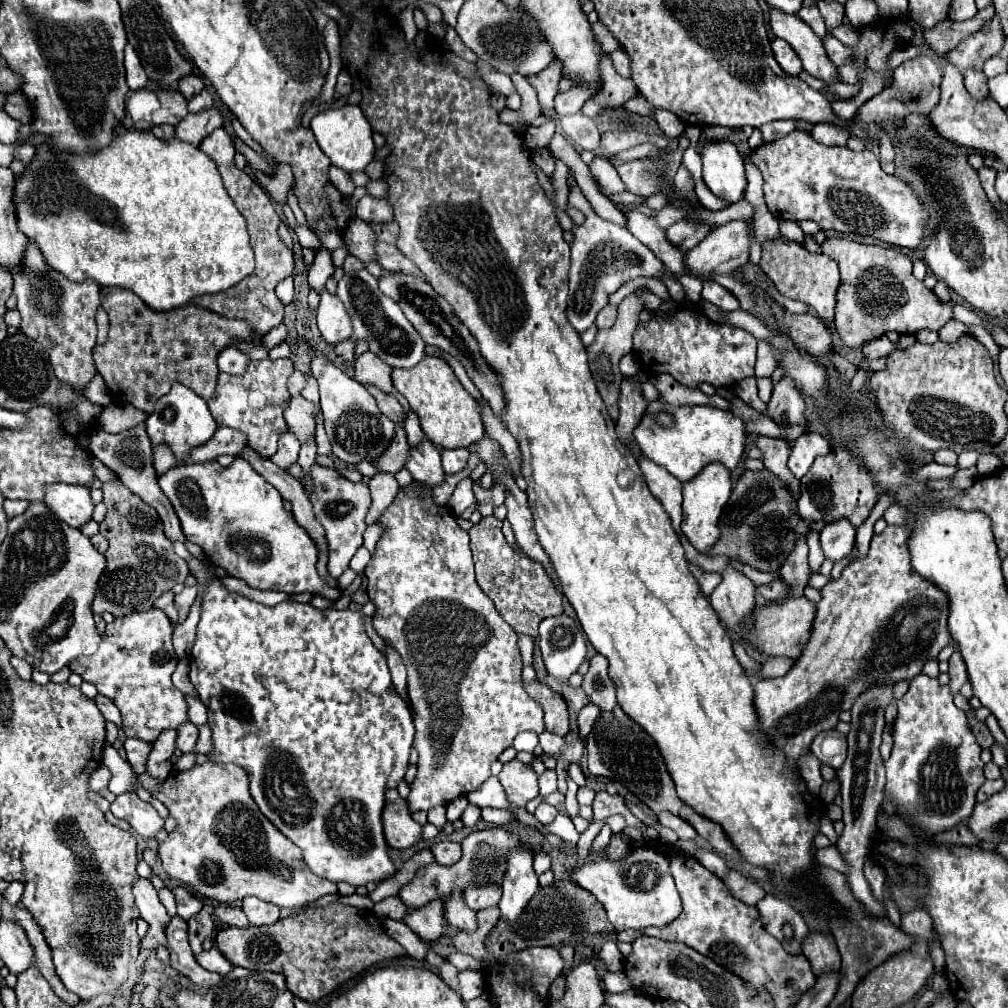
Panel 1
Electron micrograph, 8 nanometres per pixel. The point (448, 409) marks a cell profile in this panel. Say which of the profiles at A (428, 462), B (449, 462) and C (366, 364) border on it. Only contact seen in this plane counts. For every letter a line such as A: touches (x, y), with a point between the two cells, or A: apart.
A: touches (434, 443)
B: touches (455, 447)
C: touches (392, 380)

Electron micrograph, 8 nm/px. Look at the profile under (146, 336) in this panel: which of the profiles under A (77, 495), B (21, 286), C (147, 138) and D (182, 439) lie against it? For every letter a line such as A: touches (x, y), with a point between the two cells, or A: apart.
A: apart
B: touches (93, 359)
C: touches (144, 301)
D: touches (170, 390)

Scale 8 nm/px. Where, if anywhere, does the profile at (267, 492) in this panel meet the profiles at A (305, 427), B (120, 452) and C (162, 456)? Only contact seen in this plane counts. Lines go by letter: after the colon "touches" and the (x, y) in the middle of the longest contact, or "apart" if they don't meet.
A: apart
B: touches (172, 507)
C: touches (167, 469)

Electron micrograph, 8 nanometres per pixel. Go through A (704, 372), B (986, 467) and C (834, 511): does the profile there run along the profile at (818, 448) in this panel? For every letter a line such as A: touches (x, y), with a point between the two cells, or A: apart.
A: apart
B: apart
C: touches (814, 460)

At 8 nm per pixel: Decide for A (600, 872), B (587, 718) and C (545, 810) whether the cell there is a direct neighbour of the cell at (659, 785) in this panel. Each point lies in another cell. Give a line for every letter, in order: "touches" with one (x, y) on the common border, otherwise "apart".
A: apart
B: touches (594, 723)
C: apart

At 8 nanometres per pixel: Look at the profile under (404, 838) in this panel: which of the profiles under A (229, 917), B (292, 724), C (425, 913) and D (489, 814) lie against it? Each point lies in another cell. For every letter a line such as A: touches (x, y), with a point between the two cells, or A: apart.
A: apart
B: touches (381, 816)
C: apart
D: apart

